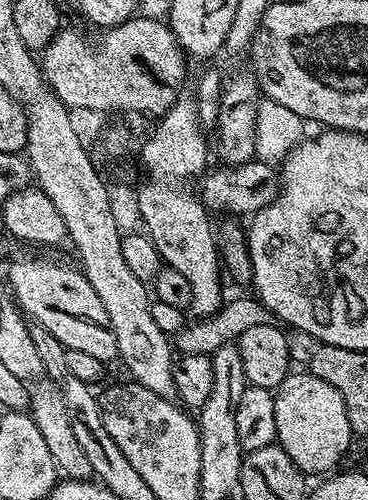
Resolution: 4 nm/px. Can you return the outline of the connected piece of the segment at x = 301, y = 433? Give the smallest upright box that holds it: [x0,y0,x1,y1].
[274,371,352,475]

